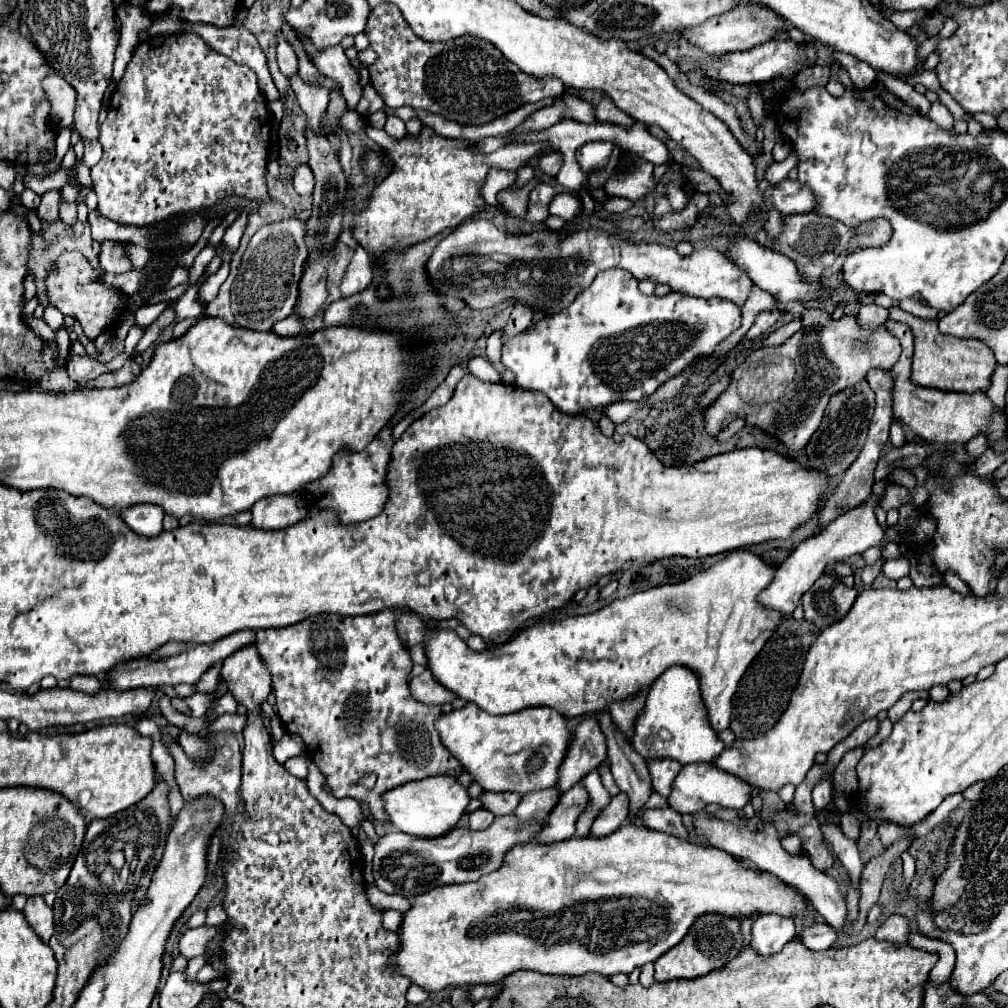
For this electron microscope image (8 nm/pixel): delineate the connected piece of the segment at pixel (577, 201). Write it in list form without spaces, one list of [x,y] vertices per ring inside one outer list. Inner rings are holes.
[[[557,194],[549,206],[549,212],[561,216],[563,220],[571,220],[581,208],[581,198],[577,194]]]

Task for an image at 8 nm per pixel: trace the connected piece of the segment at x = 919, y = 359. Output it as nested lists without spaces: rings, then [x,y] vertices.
[[[899,306],[889,308],[889,318],[895,322],[907,324],[915,334],[915,354],[913,354],[913,372],[911,380],[917,386],[937,388],[937,390],[951,390],[951,392],[987,392],[991,386],[991,378],[997,366],[995,354],[989,346],[981,340],[961,340],[953,336],[943,336],[937,330],[935,318],[921,320]]]

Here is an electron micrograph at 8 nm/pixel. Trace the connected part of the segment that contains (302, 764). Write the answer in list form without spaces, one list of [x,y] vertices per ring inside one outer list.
[[[297,756],[297,758],[289,758],[285,762],[285,768],[289,774],[297,776],[297,778],[305,778],[307,776],[307,758],[305,756]]]

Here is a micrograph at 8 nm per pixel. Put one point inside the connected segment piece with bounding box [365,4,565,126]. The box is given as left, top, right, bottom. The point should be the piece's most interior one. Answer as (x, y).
(467, 80)

